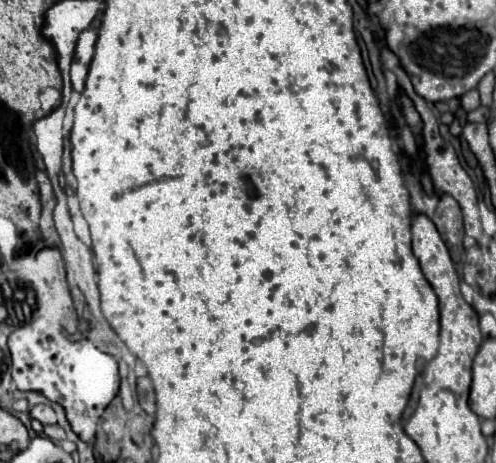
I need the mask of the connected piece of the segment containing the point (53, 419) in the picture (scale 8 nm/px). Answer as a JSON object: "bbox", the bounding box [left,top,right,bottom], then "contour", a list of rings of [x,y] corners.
{"bbox":[29,404,57,426],"contour":[[[37,404],[29,410],[29,418],[31,420],[39,420],[43,426],[47,424],[57,424],[57,416],[55,410],[49,404]]]}

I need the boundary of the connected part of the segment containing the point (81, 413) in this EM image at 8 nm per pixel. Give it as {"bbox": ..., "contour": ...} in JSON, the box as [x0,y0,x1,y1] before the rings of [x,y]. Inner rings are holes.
{"bbox":[9,320,119,442],"contour":[[[33,320],[25,326],[19,326],[9,336],[9,352],[9,372],[17,390],[41,392],[49,402],[61,404],[73,432],[83,442],[93,442],[103,410],[119,394],[119,358],[115,354],[101,352],[87,338],[77,342],[69,340],[65,332],[53,328],[45,320]]]}

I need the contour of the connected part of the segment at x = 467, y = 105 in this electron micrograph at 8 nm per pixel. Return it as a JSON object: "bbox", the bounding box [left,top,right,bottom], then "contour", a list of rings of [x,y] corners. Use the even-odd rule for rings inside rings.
{"bbox":[461,90,479,112],"contour":[[[469,90],[463,98],[461,98],[461,104],[463,104],[463,110],[465,112],[471,112],[479,106],[479,92],[477,90]]]}

